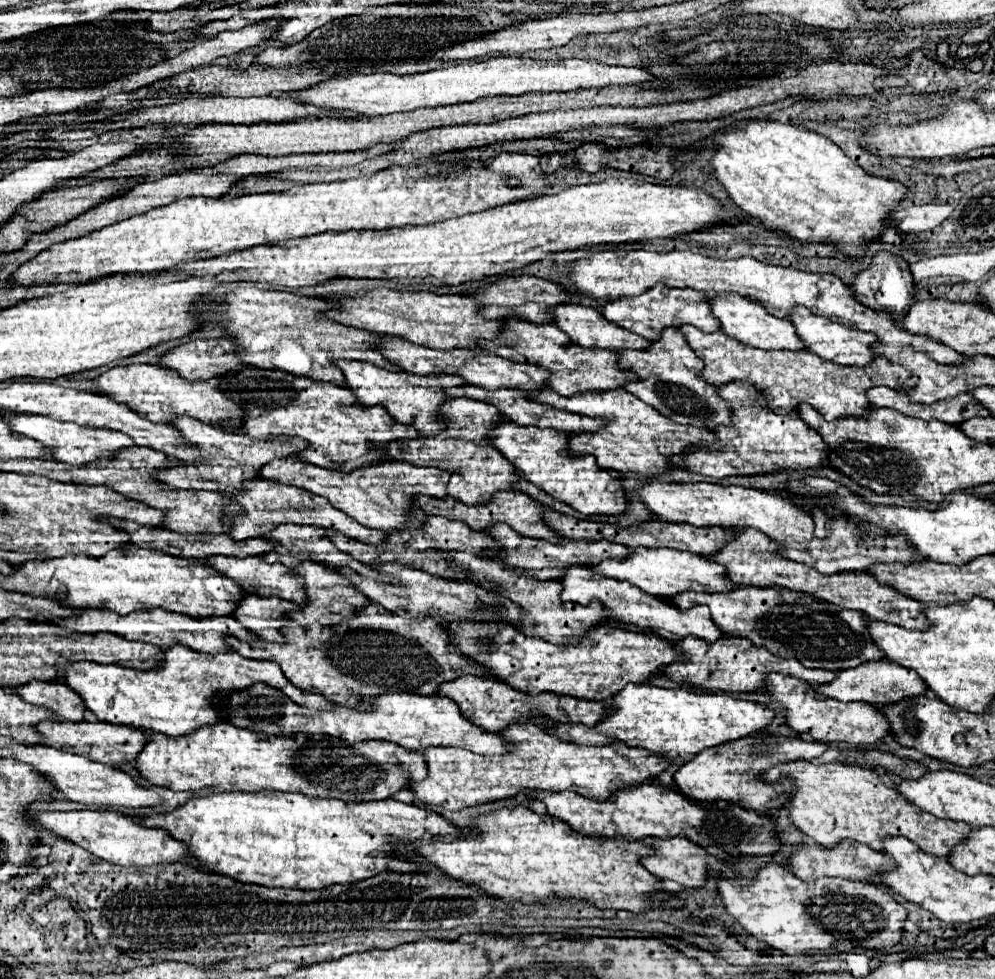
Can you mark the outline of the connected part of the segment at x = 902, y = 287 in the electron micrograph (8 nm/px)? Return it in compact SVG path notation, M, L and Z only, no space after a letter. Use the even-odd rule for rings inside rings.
M881 251L873 257L873 265L857 275L857 281L853 285L857 301L865 307L871 307L875 311L889 311L893 315L901 315L905 307L909 309L915 303L915 281L911 277L909 263L897 255L891 255L887 251Z

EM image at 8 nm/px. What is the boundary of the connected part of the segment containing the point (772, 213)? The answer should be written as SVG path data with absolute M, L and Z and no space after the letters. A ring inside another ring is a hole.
M743 121L737 131L719 131L713 135L717 147L713 169L719 183L729 191L731 199L751 217L759 219L767 229L785 233L803 243L831 243L845 257L865 257L867 245L879 241L887 229L887 219L895 207L909 197L909 189L899 181L869 175L851 161L827 137L805 131L779 121Z

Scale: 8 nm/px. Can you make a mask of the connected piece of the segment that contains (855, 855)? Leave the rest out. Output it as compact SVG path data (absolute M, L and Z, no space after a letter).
M849 839L841 841L835 849L805 845L805 847L797 849L791 857L791 869L793 869L795 877L799 877L807 883L815 881L819 877L841 877L841 879L851 879L851 881L873 883L873 877L881 875L881 871L889 871L889 867L893 867L893 859L889 859L889 855L883 855L879 851L869 849L867 845L849 841Z

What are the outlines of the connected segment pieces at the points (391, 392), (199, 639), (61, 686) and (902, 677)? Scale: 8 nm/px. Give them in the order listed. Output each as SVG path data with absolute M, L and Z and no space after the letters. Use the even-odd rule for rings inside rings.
M337 361L337 367L341 367L347 379L347 387L357 395L357 401L361 405L365 407L383 405L397 423L411 425L425 437L437 435L439 431L445 429L445 423L437 419L437 407L441 407L445 399L451 399L449 395L445 395L445 389L453 385L455 387L467 385L465 379L459 379L453 375L423 377L423 375L413 375L413 373L395 373L395 371L387 371L387 369L381 369L377 365L363 363L363 361Z
M85 609L81 617L69 617L59 619L59 625L69 631L81 631L81 633L99 633L109 631L115 635L121 635L129 641L143 641L151 645L159 645L161 649L169 647L169 643L185 643L189 649L197 653L217 653L217 651L231 651L229 643L225 643L227 637L235 637L241 641L257 641L259 637L251 633L249 629L241 627L237 619L233 617L207 617L207 619L191 619L187 615L169 613L163 609L151 609L151 611L135 611L129 615L117 615L113 611L101 611L101 609Z
M31 681L13 691L33 705L43 705L51 709L61 721L71 721L71 723L85 721L83 699L61 681L55 681L55 683Z
M869 661L865 665L859 665L855 669L837 671L833 683L815 687L821 695L839 699L839 701L865 701L871 705L885 705L885 703L897 703L897 699L911 699L917 695L925 695L925 683L921 683L921 677L897 663L883 661Z

